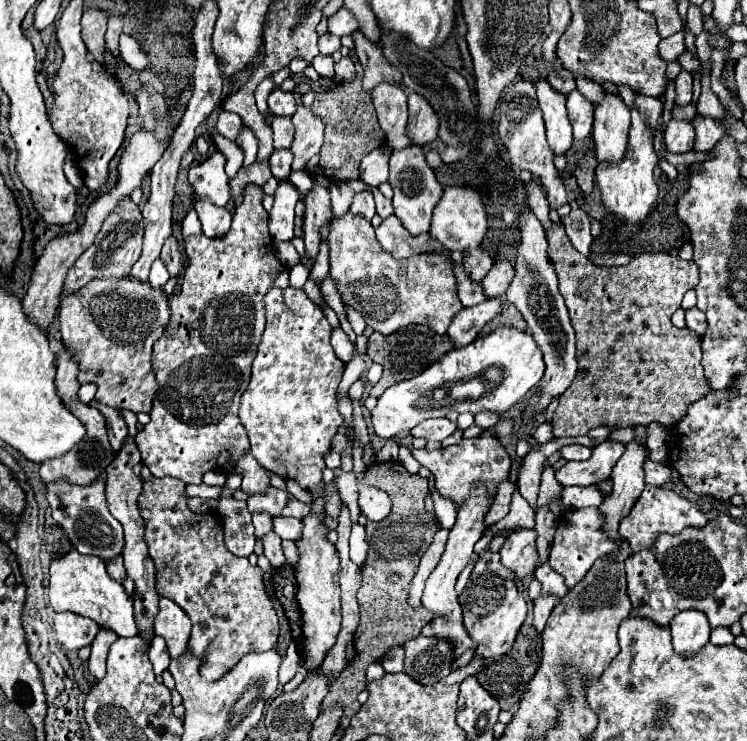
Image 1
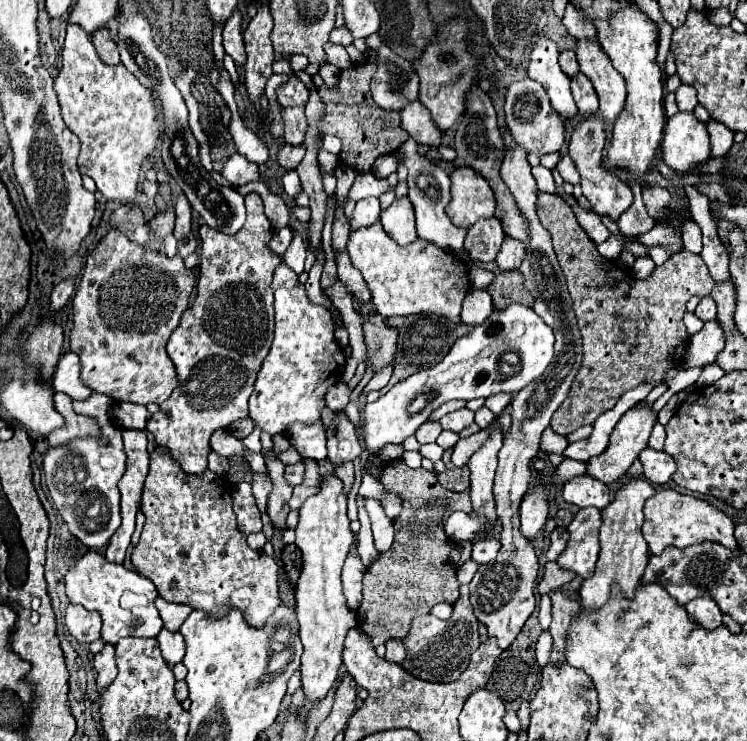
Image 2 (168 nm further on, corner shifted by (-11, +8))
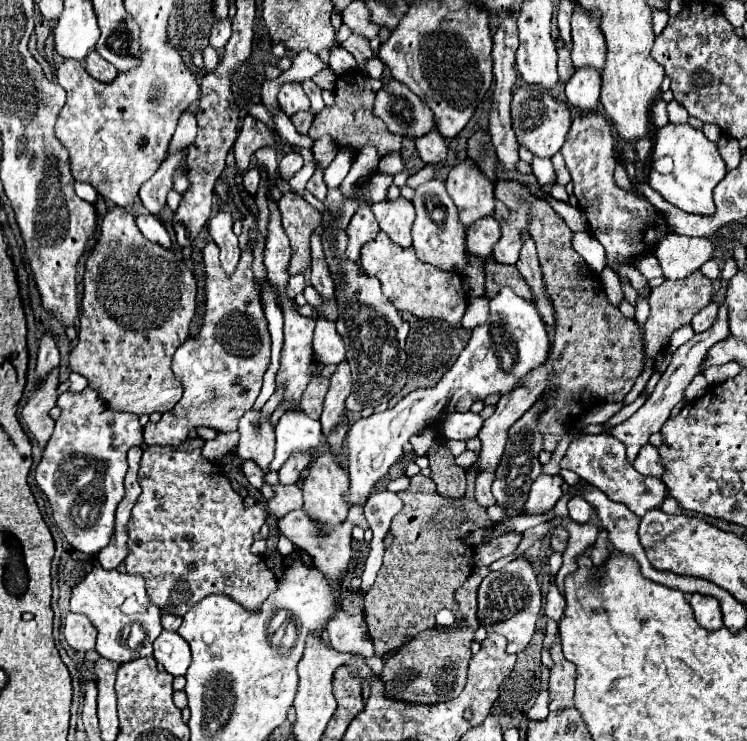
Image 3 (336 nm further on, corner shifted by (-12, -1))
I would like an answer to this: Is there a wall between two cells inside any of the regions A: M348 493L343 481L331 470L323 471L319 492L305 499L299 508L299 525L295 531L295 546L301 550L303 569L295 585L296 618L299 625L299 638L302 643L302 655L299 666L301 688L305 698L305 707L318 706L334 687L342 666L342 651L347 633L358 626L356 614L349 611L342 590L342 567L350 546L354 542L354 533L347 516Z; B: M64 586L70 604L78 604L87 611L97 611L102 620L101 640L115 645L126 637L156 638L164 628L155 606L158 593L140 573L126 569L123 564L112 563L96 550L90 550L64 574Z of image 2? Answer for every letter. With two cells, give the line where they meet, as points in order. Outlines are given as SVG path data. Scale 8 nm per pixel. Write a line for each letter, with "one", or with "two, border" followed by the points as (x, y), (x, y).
A: one
B: one

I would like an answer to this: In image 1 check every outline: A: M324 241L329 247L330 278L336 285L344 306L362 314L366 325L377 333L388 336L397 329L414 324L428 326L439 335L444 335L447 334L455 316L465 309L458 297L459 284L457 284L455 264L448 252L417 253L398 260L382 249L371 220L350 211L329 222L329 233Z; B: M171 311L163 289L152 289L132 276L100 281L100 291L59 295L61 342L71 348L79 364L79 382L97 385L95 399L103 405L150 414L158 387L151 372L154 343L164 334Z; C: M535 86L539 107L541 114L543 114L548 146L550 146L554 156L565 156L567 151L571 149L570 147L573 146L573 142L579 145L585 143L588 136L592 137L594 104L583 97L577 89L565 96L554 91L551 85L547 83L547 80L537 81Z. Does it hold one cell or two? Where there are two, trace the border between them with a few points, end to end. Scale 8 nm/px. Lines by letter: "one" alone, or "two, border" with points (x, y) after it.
A: one
B: one
C: two, border (567, 96), (565, 107), (572, 128), (573, 141)

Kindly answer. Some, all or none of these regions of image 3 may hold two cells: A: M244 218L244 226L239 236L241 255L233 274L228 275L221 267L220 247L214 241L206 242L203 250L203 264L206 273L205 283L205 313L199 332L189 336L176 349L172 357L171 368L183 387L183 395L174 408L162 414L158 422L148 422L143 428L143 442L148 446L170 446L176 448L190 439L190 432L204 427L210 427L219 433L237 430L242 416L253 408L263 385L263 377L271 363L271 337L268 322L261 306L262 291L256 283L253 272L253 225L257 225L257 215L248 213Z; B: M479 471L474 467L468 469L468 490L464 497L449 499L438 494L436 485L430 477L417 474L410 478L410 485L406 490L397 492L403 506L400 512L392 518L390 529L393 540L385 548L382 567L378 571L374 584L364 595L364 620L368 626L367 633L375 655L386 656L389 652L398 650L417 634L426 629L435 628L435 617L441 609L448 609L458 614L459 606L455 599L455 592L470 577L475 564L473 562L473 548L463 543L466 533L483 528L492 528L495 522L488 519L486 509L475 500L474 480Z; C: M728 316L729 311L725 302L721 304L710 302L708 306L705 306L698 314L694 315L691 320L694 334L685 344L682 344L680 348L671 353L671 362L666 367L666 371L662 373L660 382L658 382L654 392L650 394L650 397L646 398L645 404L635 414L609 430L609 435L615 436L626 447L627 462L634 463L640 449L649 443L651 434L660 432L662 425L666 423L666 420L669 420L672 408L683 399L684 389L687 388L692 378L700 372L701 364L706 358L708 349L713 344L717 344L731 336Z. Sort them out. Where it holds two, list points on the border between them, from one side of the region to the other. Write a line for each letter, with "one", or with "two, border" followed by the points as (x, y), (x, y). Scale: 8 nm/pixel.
A: one
B: one
C: two, border (719, 304), (716, 309), (716, 319), (711, 325), (703, 331), (694, 333)

